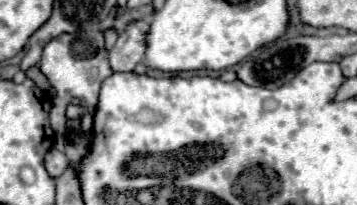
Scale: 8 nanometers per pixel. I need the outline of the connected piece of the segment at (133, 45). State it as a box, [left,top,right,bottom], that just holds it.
[109,20,149,72]

